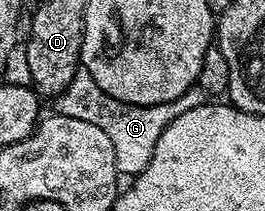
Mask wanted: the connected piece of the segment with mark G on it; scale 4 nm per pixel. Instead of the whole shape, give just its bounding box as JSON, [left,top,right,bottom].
[53,70,204,177]

